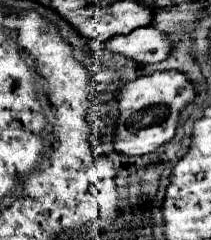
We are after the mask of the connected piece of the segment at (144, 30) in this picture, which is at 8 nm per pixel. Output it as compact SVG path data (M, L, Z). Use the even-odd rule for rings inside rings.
M148 25L148 27L138 27L128 35L112 37L104 45L100 45L98 41L92 41L90 49L96 53L100 53L102 49L110 49L140 63L160 63L170 57L172 41L166 33Z

